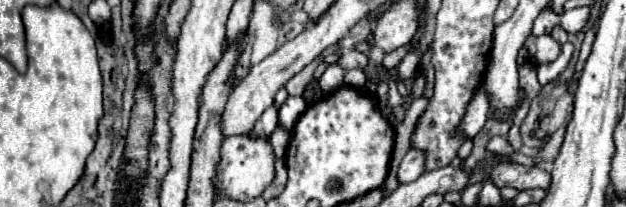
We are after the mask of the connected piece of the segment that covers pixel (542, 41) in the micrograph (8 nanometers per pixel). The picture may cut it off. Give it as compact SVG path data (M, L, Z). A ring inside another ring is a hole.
M550 35L528 37L524 47L526 47L528 57L534 65L544 65L544 63L554 61L560 55L560 49L562 49L562 45L556 39L552 39Z

